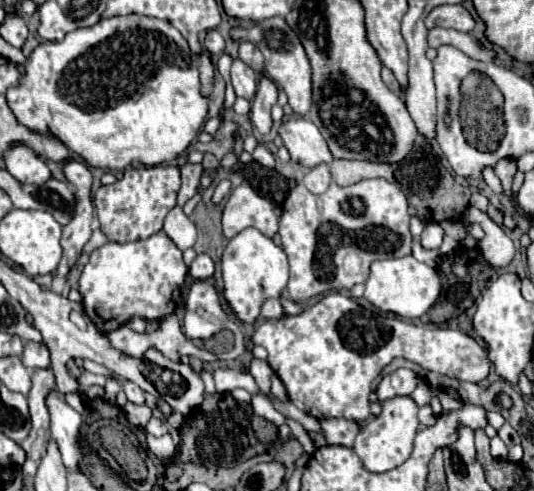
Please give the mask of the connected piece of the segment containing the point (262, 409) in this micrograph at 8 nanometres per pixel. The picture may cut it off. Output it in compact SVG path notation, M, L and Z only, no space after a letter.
M253 395L251 407L253 407L253 415L257 415L257 417L263 417L263 419L271 421L271 423L275 423L277 427L279 427L279 425L283 425L283 423L287 421L287 417L285 417L285 415L281 415L279 411L275 411L275 409L273 409L273 405L271 405L267 399L263 399L261 395Z

